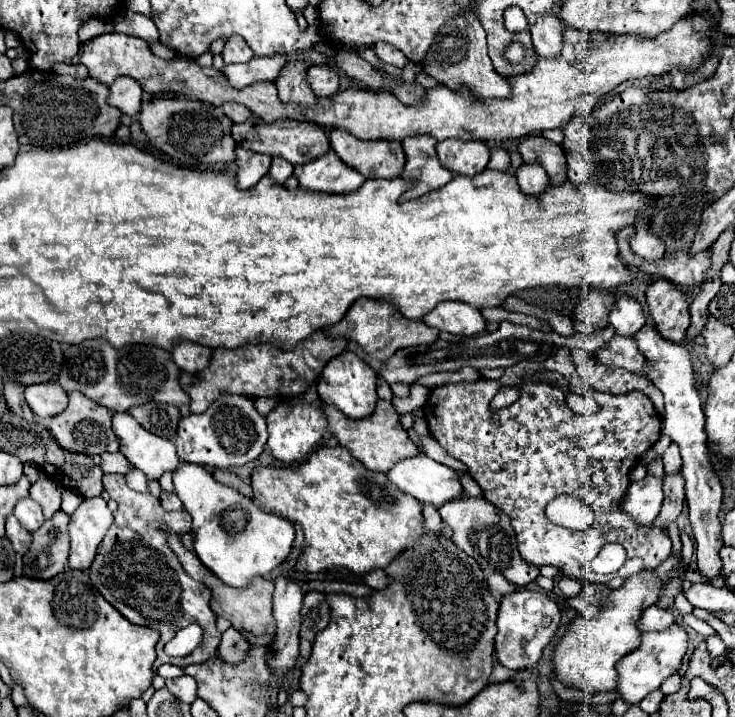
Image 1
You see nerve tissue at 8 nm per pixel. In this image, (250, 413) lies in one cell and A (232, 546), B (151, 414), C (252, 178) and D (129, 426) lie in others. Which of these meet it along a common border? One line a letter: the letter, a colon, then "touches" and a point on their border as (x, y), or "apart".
A: touches (194, 463)
B: touches (177, 428)
C: apart
D: touches (176, 452)

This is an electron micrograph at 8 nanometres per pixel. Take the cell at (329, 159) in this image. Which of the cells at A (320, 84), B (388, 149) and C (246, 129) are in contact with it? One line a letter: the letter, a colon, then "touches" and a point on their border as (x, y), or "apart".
A: apart
B: touches (346, 163)
C: touches (312, 159)

